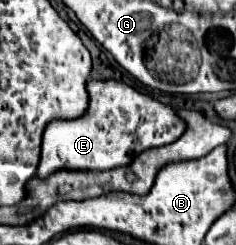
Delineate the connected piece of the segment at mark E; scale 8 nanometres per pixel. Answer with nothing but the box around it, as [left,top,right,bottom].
[37,81,185,177]

